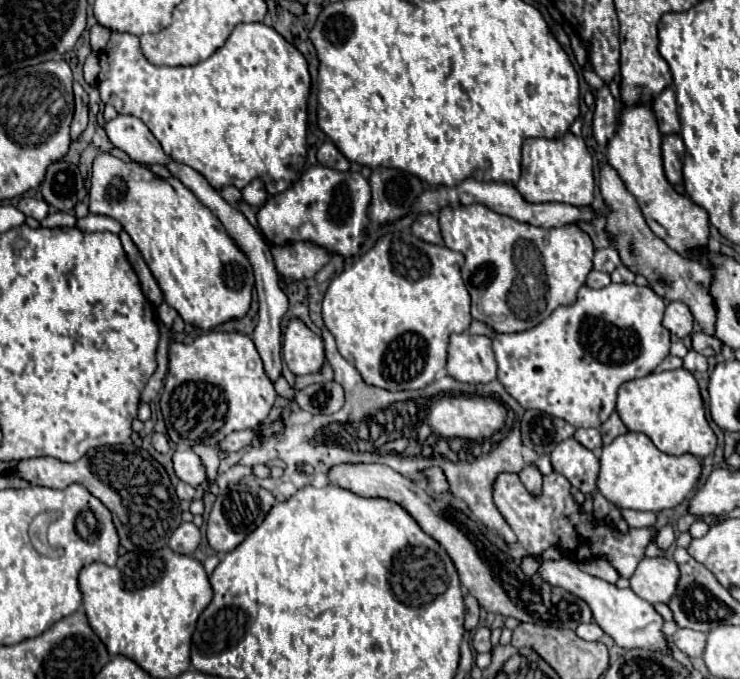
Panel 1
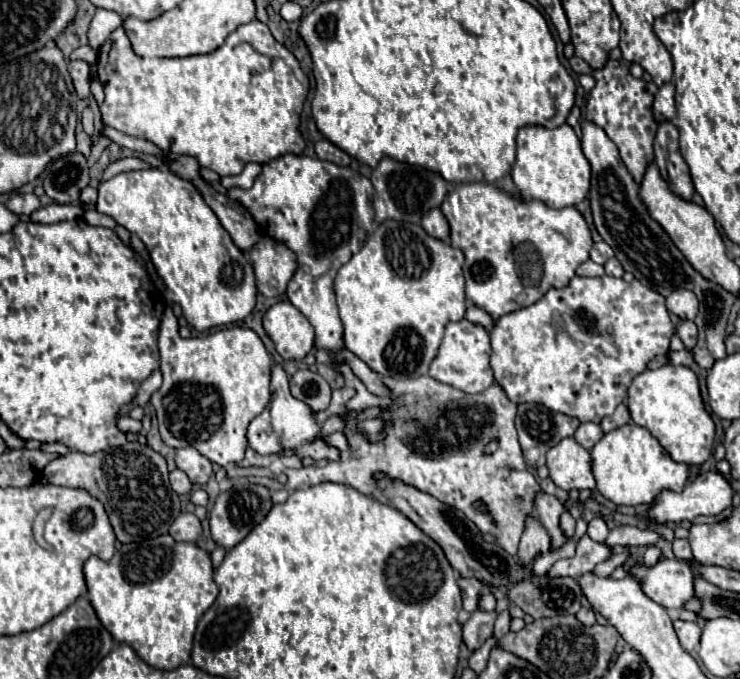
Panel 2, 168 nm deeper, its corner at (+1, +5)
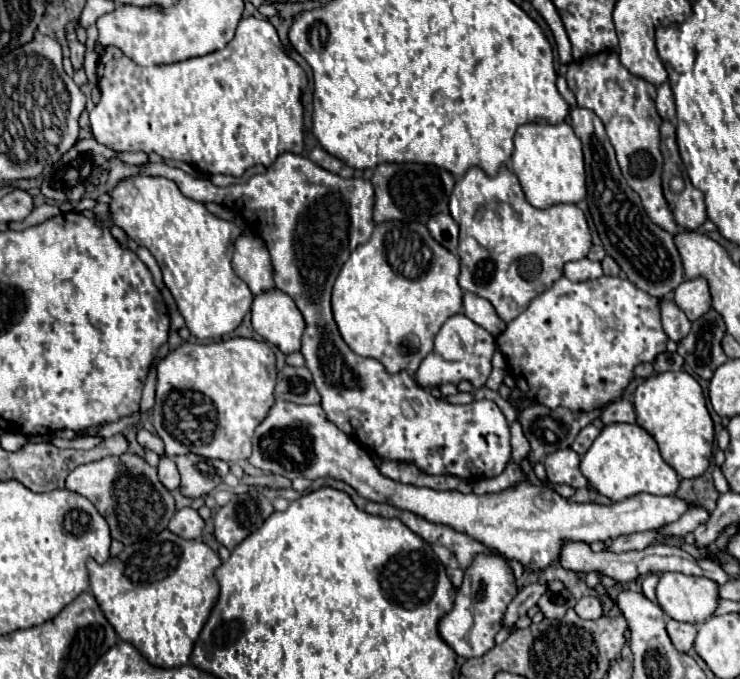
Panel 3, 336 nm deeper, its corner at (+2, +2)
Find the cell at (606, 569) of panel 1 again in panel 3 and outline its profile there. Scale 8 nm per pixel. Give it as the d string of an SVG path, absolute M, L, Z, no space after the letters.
M662 573L656 587L656 601L676 621L704 623L718 605L718 585L704 577Z

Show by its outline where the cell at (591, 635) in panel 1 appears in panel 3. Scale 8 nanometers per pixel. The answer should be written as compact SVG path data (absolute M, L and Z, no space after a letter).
M582 597L574 611L582 617L582 619L598 619L602 615L602 607L600 607L600 601L594 599L594 597Z

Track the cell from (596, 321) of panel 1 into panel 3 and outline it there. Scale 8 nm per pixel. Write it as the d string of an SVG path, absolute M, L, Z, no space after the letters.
M602 275L590 281L558 279L548 291L538 295L506 329L496 337L496 345L516 381L524 399L546 405L548 409L566 407L570 411L594 411L620 401L628 385L636 379L634 367L654 361L658 353L666 351L668 337L662 329L660 299L638 289L620 277Z

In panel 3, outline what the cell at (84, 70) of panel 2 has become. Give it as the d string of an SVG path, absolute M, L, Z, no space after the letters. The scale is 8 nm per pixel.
M70 23L68 25L68 41L70 41L70 59L72 59L72 65L74 69L82 69L82 63L84 63L84 55L86 55L86 47L82 43L76 41L76 33L74 33L74 25L76 23Z

